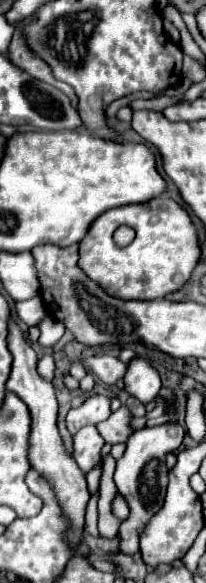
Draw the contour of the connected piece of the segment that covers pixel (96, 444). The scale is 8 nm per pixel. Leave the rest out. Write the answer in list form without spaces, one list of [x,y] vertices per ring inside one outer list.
[[[93,425],[83,427],[73,435],[73,459],[85,475],[101,463],[101,447],[103,437]]]

